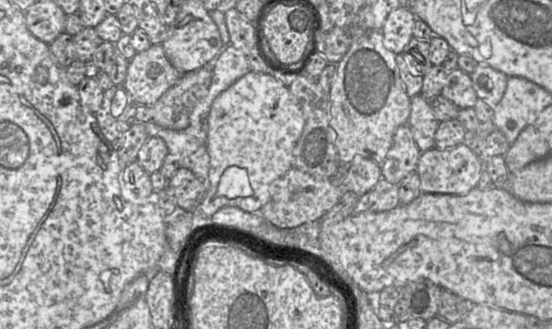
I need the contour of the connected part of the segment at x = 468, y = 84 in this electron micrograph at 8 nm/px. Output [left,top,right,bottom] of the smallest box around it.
[441,68,478,109]

